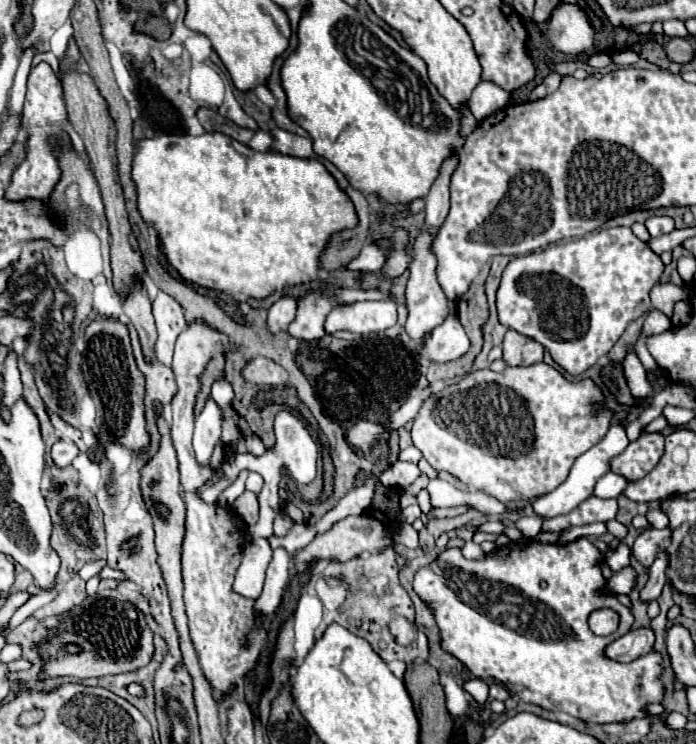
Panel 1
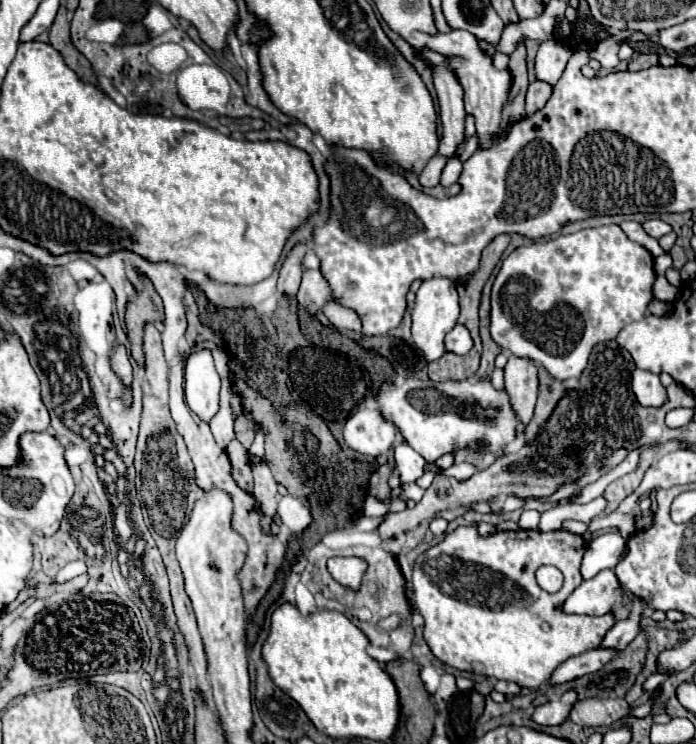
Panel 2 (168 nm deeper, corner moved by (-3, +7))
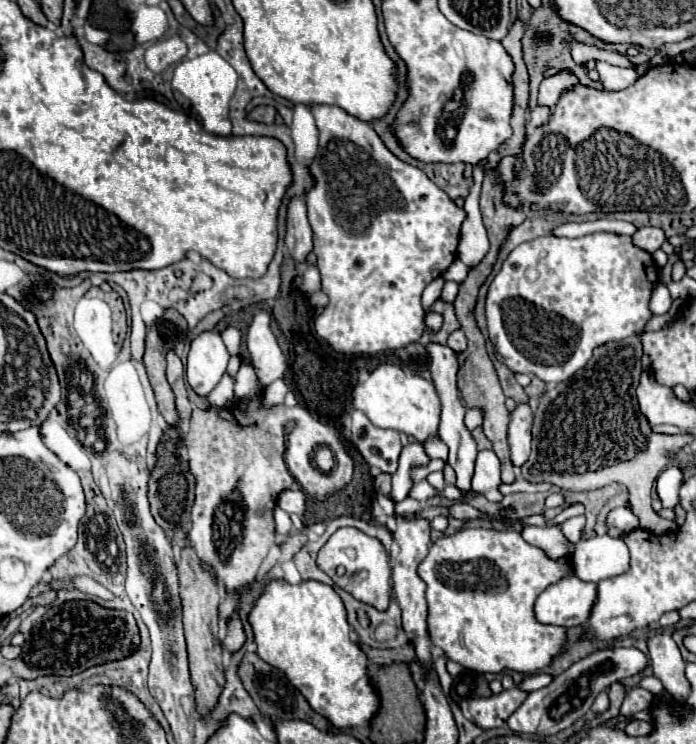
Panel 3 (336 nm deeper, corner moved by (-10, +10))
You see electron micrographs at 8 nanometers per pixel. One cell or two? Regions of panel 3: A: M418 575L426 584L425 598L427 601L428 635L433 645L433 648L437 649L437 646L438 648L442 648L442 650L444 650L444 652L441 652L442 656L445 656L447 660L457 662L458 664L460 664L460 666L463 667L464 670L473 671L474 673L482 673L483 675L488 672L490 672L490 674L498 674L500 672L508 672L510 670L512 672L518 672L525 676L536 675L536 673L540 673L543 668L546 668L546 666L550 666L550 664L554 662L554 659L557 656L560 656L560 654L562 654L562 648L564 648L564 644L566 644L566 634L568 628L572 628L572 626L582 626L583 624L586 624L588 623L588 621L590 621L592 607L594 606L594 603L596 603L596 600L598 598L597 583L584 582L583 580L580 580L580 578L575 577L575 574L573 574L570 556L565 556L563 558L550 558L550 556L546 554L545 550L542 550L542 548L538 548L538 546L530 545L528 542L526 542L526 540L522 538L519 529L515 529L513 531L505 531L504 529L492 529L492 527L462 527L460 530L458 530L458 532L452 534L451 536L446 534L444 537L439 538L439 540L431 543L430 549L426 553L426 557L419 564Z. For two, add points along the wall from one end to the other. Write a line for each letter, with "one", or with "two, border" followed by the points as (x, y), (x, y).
A: two, border (572, 574), (548, 585), (534, 600), (533, 606), (534, 616), (539, 621), (567, 628)

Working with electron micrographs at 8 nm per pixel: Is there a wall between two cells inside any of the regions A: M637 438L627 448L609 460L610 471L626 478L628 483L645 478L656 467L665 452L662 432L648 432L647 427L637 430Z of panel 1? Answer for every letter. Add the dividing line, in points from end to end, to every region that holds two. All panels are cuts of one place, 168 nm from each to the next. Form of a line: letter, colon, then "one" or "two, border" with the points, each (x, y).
A: one

